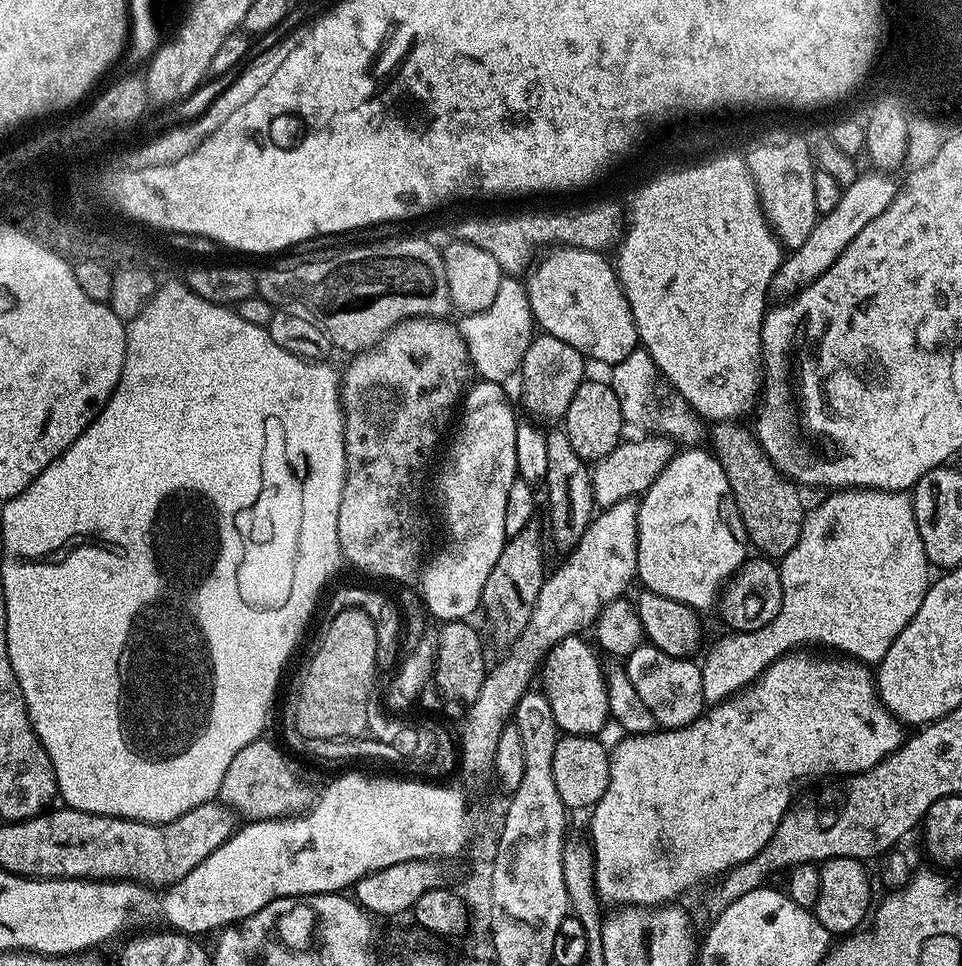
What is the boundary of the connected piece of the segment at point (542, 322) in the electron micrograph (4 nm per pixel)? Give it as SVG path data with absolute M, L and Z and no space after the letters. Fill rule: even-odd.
M560 248L548 255L550 256L527 277L529 280L526 280L526 302L539 331L574 346L574 350L578 350L589 361L597 360L607 366L622 362L638 347L638 337L628 299L624 296L624 289L620 287L617 269L608 265L609 257L581 248Z

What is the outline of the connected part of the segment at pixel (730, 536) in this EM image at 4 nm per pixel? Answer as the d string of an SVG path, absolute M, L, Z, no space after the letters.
M708 450L681 451L643 493L639 505L636 570L639 583L644 583L649 592L697 610L705 610L711 604L713 607L717 590L746 559L742 518L733 507L730 483L716 457Z

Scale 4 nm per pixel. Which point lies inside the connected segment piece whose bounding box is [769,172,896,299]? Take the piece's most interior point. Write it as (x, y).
(860, 202)

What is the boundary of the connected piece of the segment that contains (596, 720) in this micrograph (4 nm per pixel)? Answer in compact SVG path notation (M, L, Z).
M579 635L566 637L558 642L544 657L542 674L544 670L544 685L542 691L545 699L550 704L550 710L554 714L554 722L561 733L570 736L594 736L599 737L604 723L609 723L610 717L607 706L607 686L605 684L602 660L592 653L593 645L582 640Z

